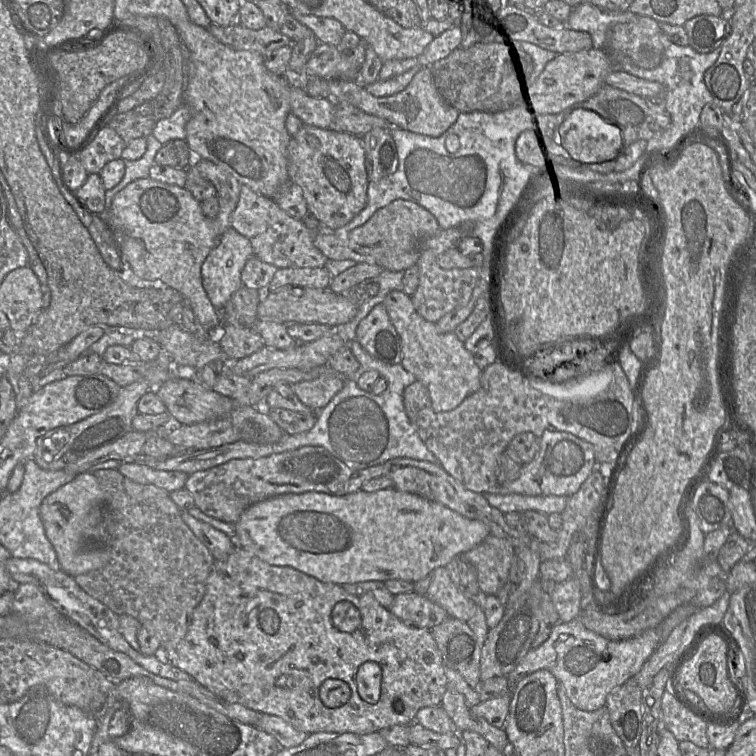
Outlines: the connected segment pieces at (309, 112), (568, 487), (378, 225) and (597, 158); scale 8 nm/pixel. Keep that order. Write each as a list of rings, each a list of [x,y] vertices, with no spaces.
[[[296,86],[290,88],[290,112],[297,116],[303,124],[332,129],[332,102],[326,98],[311,97]]]
[[[545,430],[540,438],[540,449],[534,459],[522,466],[517,479],[499,485],[495,493],[517,493],[528,496],[567,496],[575,494],[592,473],[596,464],[593,446],[568,432]]]
[[[396,199],[378,209],[364,224],[348,233],[335,234],[335,229],[321,226],[321,229],[316,231],[314,245],[328,259],[351,259],[356,263],[367,262],[389,271],[404,272],[415,265],[420,257],[419,240],[433,235],[439,229],[437,219],[428,210],[415,202]]]
[[[584,108],[573,110],[559,127],[565,149],[571,159],[582,164],[603,163],[615,160],[623,148],[620,129],[596,112]]]

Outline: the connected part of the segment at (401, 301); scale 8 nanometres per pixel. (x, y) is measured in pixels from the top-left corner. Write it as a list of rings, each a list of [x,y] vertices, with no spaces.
[[[390,291],[382,303],[400,338],[400,364],[428,389],[435,412],[455,409],[480,388],[483,370],[454,332],[439,332],[436,323],[424,319],[416,311],[411,296],[403,291]]]

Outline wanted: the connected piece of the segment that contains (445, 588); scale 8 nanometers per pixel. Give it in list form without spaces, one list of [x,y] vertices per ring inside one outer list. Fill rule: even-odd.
[[[437,567],[414,583],[414,592],[439,605],[449,617],[467,622],[477,610],[477,600],[466,597],[453,583],[446,567]]]

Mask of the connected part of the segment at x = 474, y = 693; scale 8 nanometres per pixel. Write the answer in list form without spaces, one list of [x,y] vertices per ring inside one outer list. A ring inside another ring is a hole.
[[[445,667],[447,689],[441,706],[455,723],[457,730],[472,731],[501,752],[508,753],[510,743],[503,728],[491,725],[484,718],[471,713],[471,708],[481,702],[478,690],[469,686],[457,671]]]

